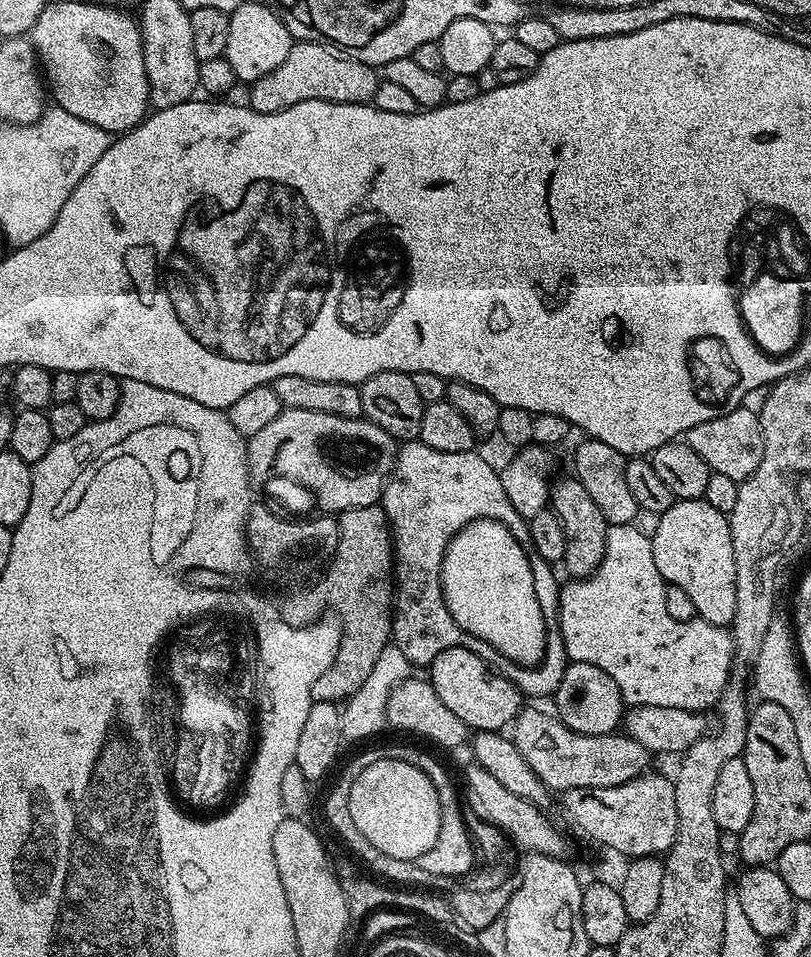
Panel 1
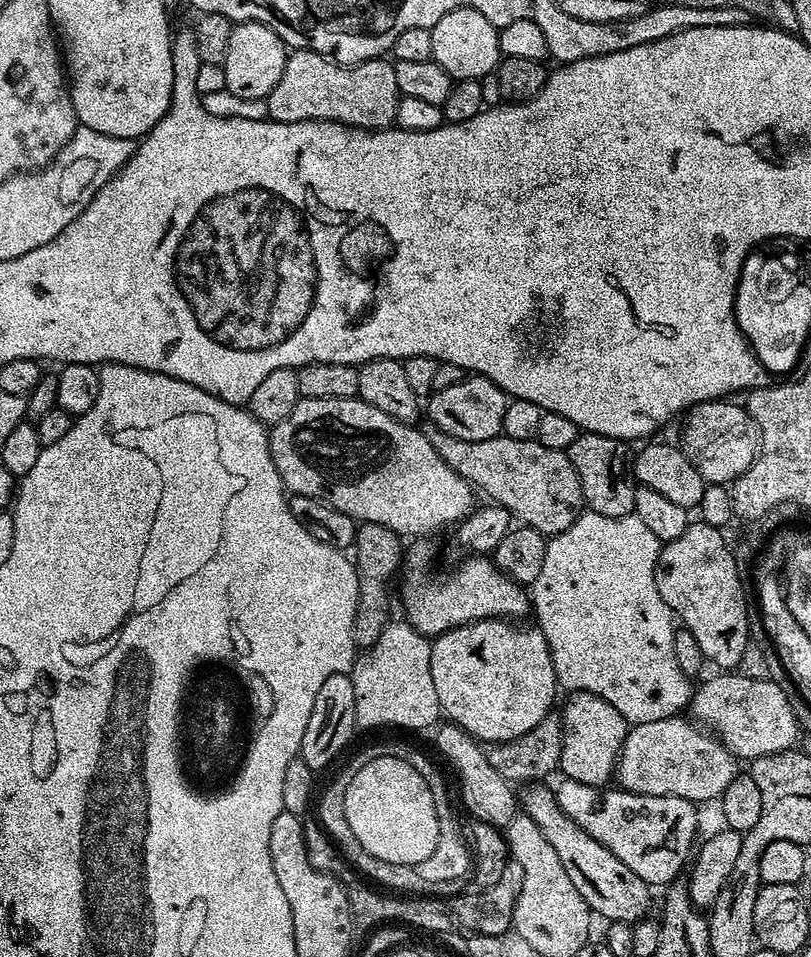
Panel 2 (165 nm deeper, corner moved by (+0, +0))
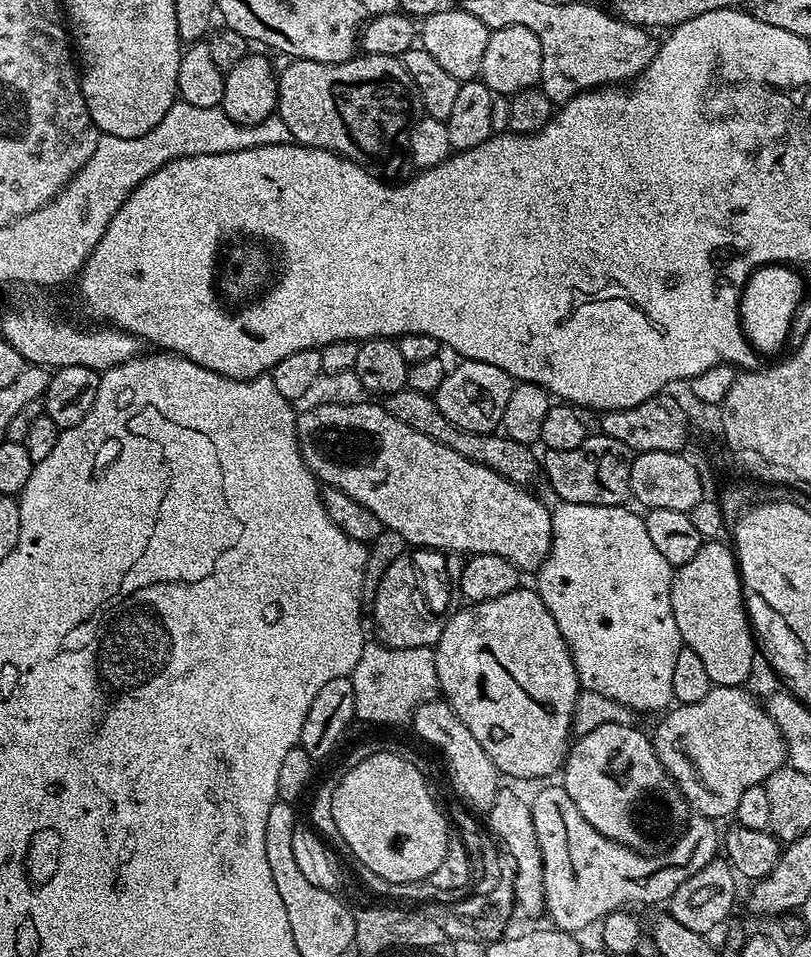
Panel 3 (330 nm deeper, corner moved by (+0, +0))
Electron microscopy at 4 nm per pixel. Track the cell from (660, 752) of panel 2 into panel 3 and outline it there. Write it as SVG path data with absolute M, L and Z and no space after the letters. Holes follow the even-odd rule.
M714 686L710 694L702 698L702 702L669 707L659 717L661 720L656 728L656 736L654 732L651 737L662 766L672 775L672 781L680 787L680 793L687 798L689 809L713 822L720 822L723 816L735 817L742 793L750 790L750 786L763 784L766 778L770 778L770 774L774 774L774 770L783 768L786 764L784 735L770 718L767 707L761 701L759 704L748 690L744 686Z

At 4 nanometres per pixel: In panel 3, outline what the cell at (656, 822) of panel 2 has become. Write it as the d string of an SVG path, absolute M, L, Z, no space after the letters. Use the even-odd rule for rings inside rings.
M563 786L542 789L536 797L531 797L530 803L532 805L532 817L534 818L534 834L538 834L538 846L540 847L542 858L544 859L546 896L548 899L546 904L546 916L552 919L549 921L551 921L556 928L573 934L581 930L582 926L586 926L587 923L603 921L604 917L610 915L612 912L618 912L625 906L630 906L626 904L656 904L659 900L668 902L675 891L678 890L688 878L693 878L694 874L697 874L697 872L702 870L703 867L706 867L712 860L717 859L718 849L722 844L721 833L719 831L716 833L717 825L709 820L708 817L696 814L689 819L687 826L684 827L684 831L680 833L680 837L668 851L661 852L659 856L644 856L641 852L636 852L632 848L627 848L625 844L619 844L610 838L606 838L606 834L598 834L598 830L596 830L594 826L590 826L590 822L586 822L586 818L582 818L582 813L578 811L578 806L574 806L574 802L570 799L570 794L566 794L566 790Z

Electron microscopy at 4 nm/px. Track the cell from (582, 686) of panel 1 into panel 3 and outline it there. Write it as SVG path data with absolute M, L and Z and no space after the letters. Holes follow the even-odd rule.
M632 724L598 726L598 730L590 730L590 734L579 737L569 747L562 769L563 776L562 786L566 794L570 794L582 818L586 818L586 822L590 822L598 834L606 834L606 838L625 844L644 856L659 856L661 852L668 851L689 822L687 798L680 793L680 787L672 781L672 775L662 766L649 733L639 732Z

